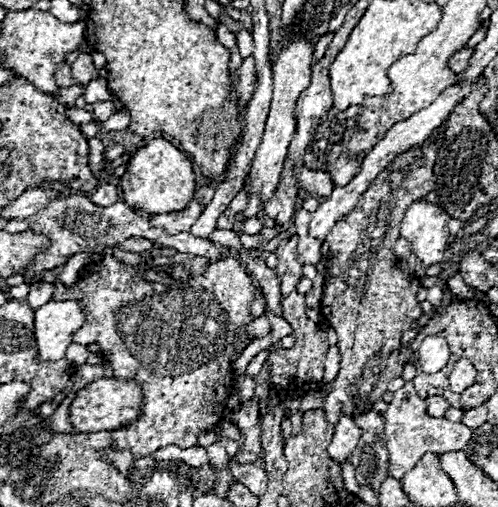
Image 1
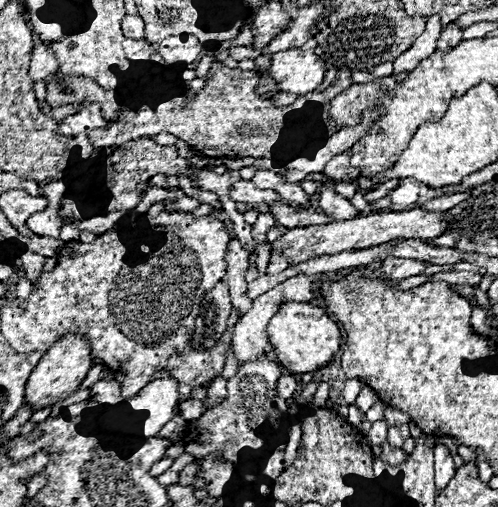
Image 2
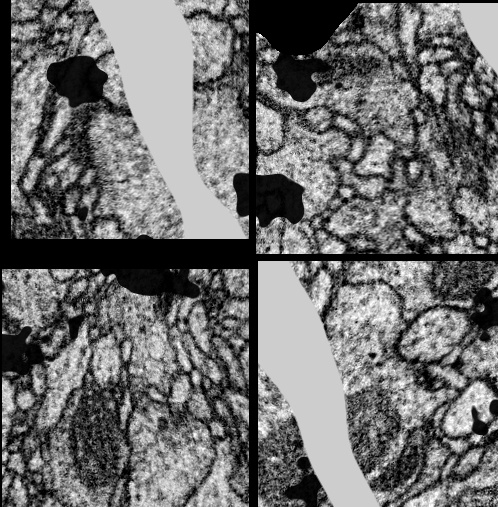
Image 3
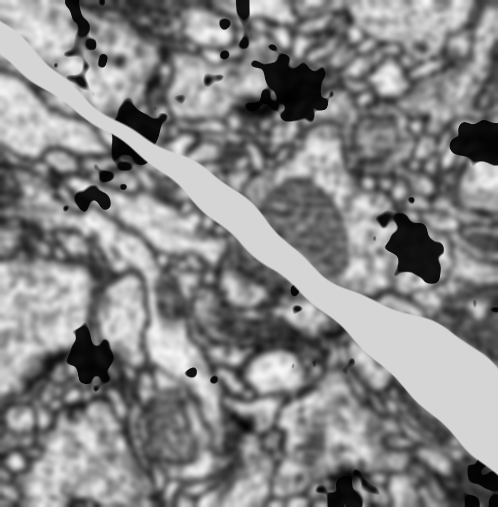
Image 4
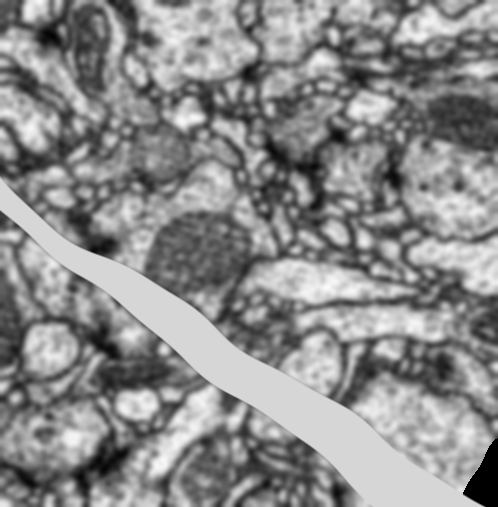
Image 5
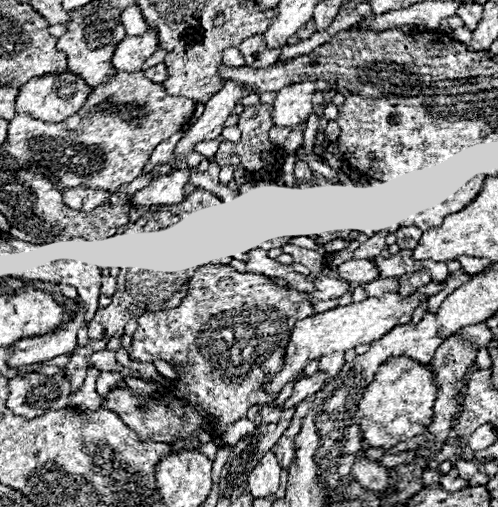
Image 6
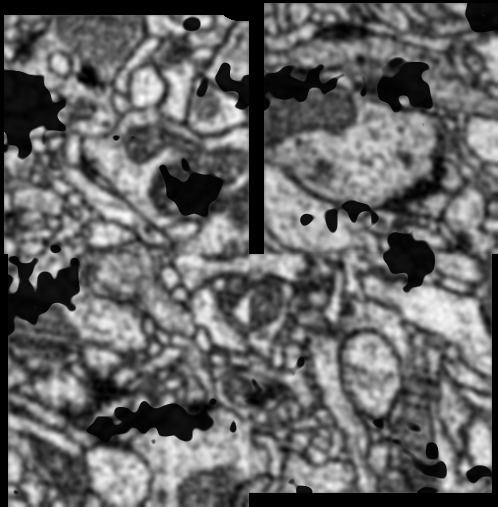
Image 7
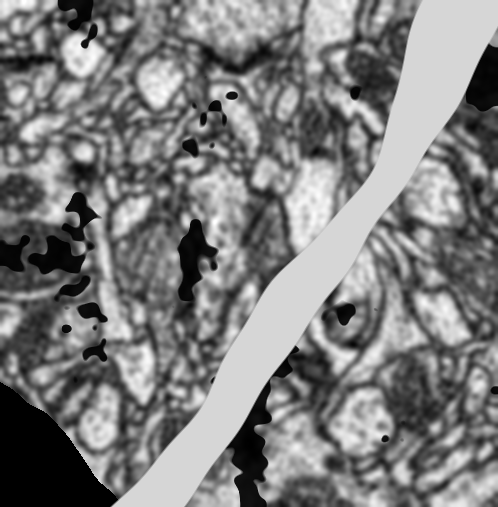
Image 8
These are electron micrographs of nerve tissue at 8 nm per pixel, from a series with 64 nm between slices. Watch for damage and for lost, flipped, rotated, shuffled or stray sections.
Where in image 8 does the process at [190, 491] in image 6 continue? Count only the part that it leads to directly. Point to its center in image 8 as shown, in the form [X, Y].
[360, 426]

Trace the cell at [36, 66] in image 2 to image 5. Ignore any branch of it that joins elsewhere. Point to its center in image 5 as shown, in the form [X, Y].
[136, 71]

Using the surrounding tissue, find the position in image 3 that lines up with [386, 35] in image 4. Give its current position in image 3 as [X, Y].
[332, 178]

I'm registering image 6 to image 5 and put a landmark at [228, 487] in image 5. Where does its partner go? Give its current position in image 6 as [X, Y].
[380, 505]

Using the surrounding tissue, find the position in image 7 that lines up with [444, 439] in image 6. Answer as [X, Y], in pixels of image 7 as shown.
[328, 410]

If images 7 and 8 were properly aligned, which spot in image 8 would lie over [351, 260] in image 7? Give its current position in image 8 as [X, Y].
[329, 83]

